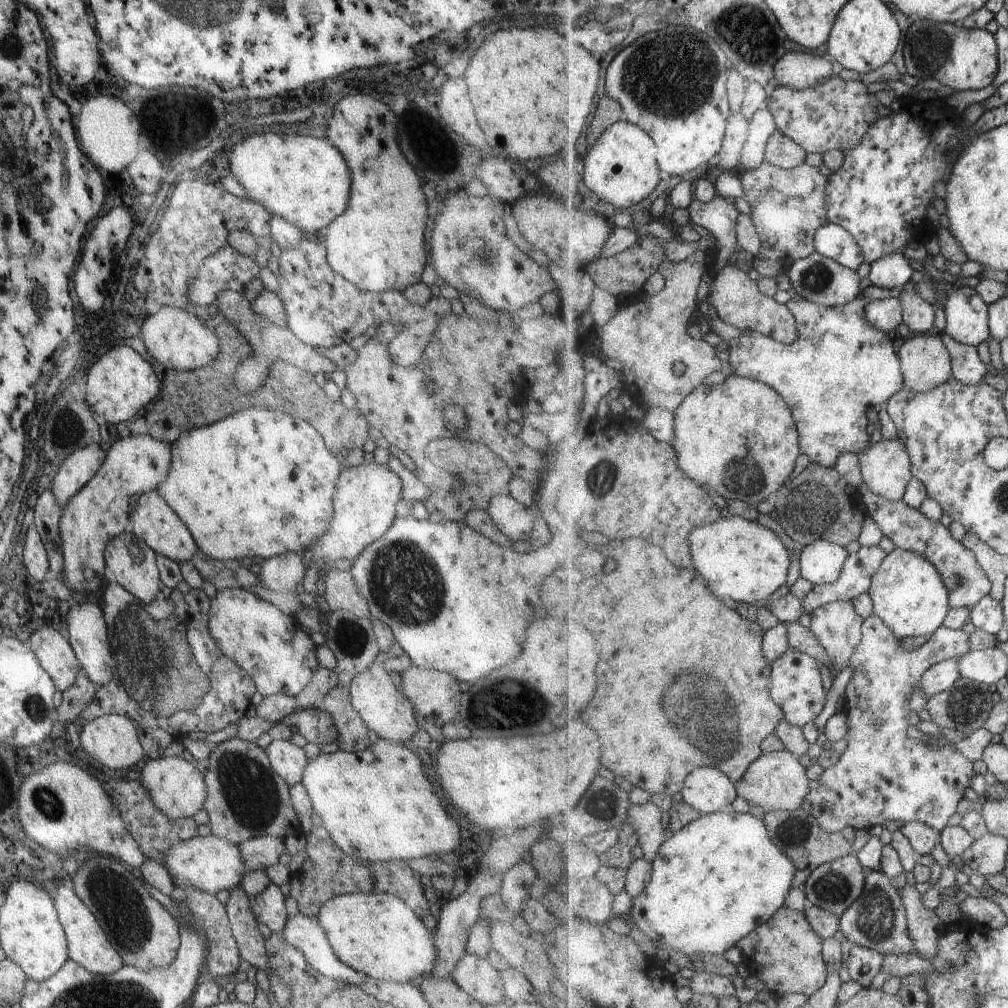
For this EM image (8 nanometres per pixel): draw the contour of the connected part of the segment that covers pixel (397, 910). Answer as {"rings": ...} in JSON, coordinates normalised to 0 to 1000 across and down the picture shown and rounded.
{"rings":[[[376,884],[333,888],[313,908],[330,946],[342,958],[370,971],[411,975],[424,968],[434,954],[429,926],[398,893]]]}

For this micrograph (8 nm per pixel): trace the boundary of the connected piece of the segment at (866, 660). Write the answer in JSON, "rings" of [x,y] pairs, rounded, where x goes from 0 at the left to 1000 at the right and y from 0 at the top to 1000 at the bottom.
{"rings":[[[866,609],[865,612],[861,612],[856,615],[856,617],[855,635],[851,640],[850,646],[845,650],[845,657],[843,658],[843,662],[846,664],[846,671],[838,685],[839,699],[837,704],[841,708],[841,720],[843,723],[842,736],[840,737],[841,740],[833,750],[833,754],[830,756],[829,760],[818,763],[818,766],[816,766],[816,770],[814,770],[813,775],[807,774],[805,776],[805,787],[802,789],[802,792],[799,792],[796,802],[814,819],[814,821],[822,826],[833,827],[834,823],[837,821],[862,824],[865,819],[875,818],[876,815],[883,813],[895,814],[898,817],[914,815],[922,817],[923,819],[926,819],[927,822],[934,825],[939,820],[939,817],[941,817],[943,810],[949,807],[951,796],[956,794],[956,787],[963,781],[963,778],[965,778],[965,774],[967,774],[967,770],[969,770],[970,767],[969,764],[967,764],[967,760],[965,760],[965,756],[961,754],[961,752],[958,752],[957,748],[950,747],[944,738],[938,736],[934,731],[926,730],[926,733],[929,733],[930,736],[925,735],[925,737],[922,735],[916,736],[914,735],[914,732],[906,732],[906,719],[908,719],[909,712],[908,707],[904,704],[904,700],[902,700],[902,688],[904,689],[909,685],[913,685],[913,678],[917,675],[917,670],[930,659],[933,659],[935,656],[957,652],[964,645],[962,643],[962,629],[959,629],[957,625],[935,622],[929,626],[929,629],[924,630],[922,636],[919,639],[916,639],[911,645],[898,646],[894,642],[894,634],[886,628],[885,623],[880,621],[874,613],[871,613]]]}

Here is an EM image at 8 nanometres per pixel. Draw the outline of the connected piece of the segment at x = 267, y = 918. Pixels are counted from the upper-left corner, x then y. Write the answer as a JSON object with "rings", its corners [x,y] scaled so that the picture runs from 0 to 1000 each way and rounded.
{"rings":[[[266,877],[261,885],[245,891],[254,915],[259,915],[268,924],[281,922],[286,910],[281,897],[282,890],[279,888],[277,880]]]}

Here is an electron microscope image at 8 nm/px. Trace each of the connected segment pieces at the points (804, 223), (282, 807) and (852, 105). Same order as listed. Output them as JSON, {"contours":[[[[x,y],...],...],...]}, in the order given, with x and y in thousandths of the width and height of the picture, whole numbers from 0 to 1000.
{"contours":[[[[758,162],[752,167],[738,170],[734,179],[739,188],[740,198],[746,207],[746,218],[748,219],[751,231],[755,236],[757,254],[759,257],[771,259],[783,268],[786,262],[810,249],[810,231],[818,223],[821,218],[821,193],[819,190],[822,184],[822,176],[816,175],[813,166],[797,163],[789,168],[775,168],[767,162]]],[[[234,731],[221,737],[207,748],[205,764],[201,772],[204,792],[200,804],[207,811],[209,828],[237,838],[252,830],[276,830],[300,828],[293,804],[286,794],[286,779],[268,762],[263,746],[249,735]]],[[[828,72],[801,88],[773,84],[765,95],[763,109],[772,129],[801,152],[816,155],[823,150],[842,150],[855,143],[863,126],[871,119],[870,105],[873,103],[870,92],[864,91],[864,87],[852,79],[840,81]]]]}

